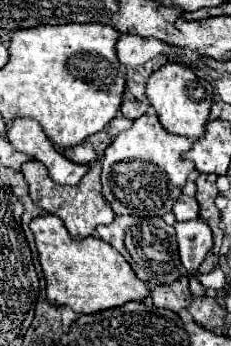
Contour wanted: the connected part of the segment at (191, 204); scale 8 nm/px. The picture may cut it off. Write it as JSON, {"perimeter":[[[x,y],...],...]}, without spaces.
{"perimeter":[[[182,196],[180,200],[176,200],[172,212],[174,212],[176,220],[182,222],[182,220],[194,220],[194,218],[198,218],[200,208],[198,208],[198,202],[192,196]]]}

